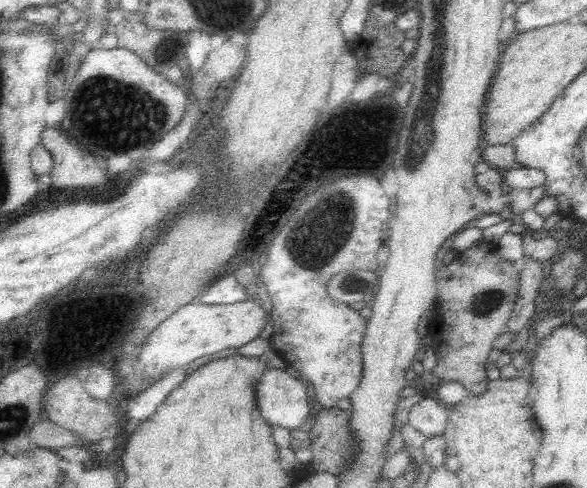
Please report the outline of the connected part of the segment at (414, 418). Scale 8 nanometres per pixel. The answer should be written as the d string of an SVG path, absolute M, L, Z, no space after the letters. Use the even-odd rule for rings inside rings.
M423 395L421 400L411 407L408 424L429 439L444 434L447 419L448 408L436 398Z

